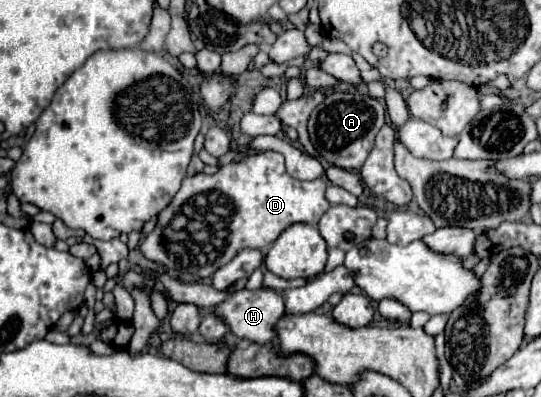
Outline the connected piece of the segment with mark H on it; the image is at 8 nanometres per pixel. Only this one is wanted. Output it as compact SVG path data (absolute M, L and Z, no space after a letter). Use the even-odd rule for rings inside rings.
M240 289L232 293L228 299L224 299L220 305L214 307L214 315L220 317L224 323L228 323L230 331L236 337L254 341L254 343L270 343L276 337L276 321L284 315L284 297L272 289Z

